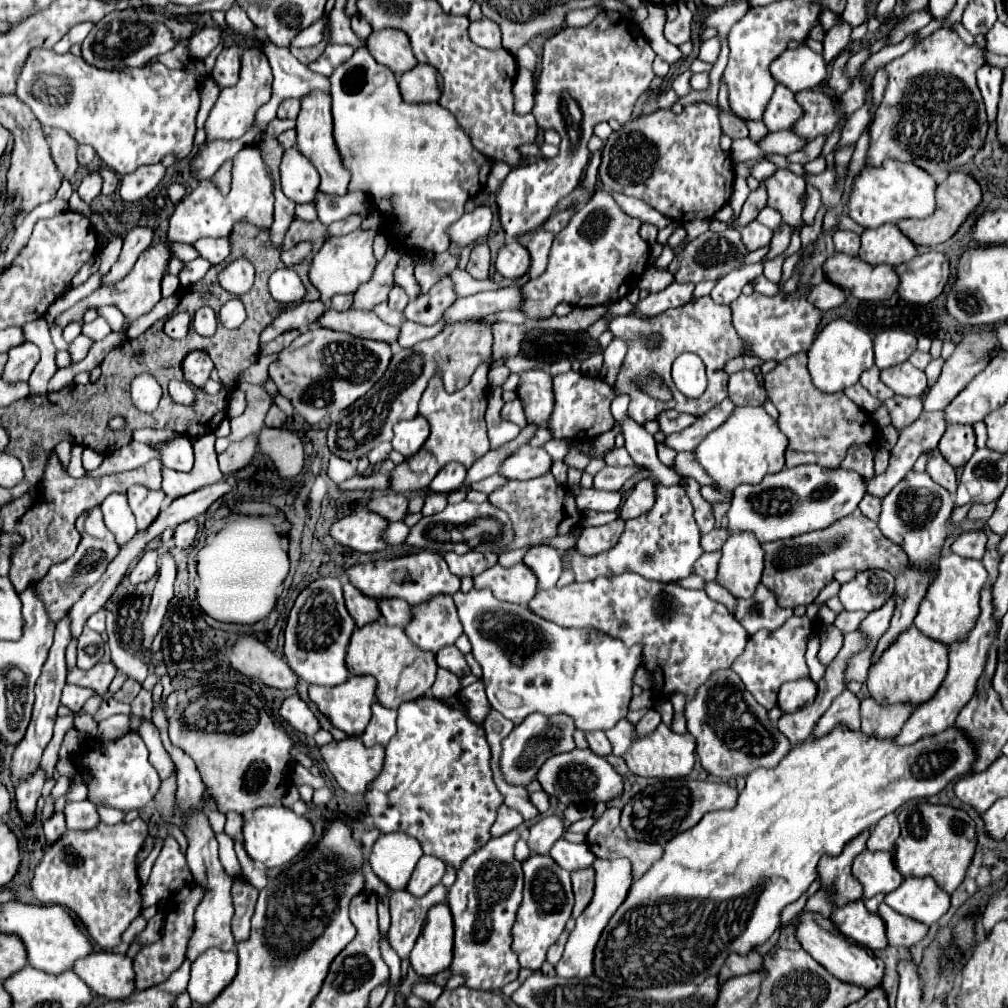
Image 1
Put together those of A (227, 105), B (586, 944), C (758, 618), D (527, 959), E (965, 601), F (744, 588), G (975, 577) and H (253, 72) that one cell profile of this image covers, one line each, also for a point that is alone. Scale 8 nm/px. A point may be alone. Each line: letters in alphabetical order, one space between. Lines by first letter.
A H
B
C
D
E G
F

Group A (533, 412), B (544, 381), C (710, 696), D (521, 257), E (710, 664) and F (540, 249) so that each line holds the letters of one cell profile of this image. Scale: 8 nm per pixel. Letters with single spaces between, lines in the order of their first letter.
A B
C
D
E
F

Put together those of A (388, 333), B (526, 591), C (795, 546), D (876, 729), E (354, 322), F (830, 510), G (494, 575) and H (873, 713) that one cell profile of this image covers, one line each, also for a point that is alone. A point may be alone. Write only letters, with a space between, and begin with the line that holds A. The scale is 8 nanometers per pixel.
A E
B G
C
D H
F

